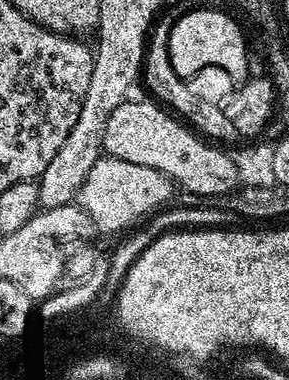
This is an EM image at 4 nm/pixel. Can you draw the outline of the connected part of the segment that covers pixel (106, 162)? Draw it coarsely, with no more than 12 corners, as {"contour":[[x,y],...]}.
{"contour":[[101,156],[77,202],[115,234],[170,200],[171,179]]}

